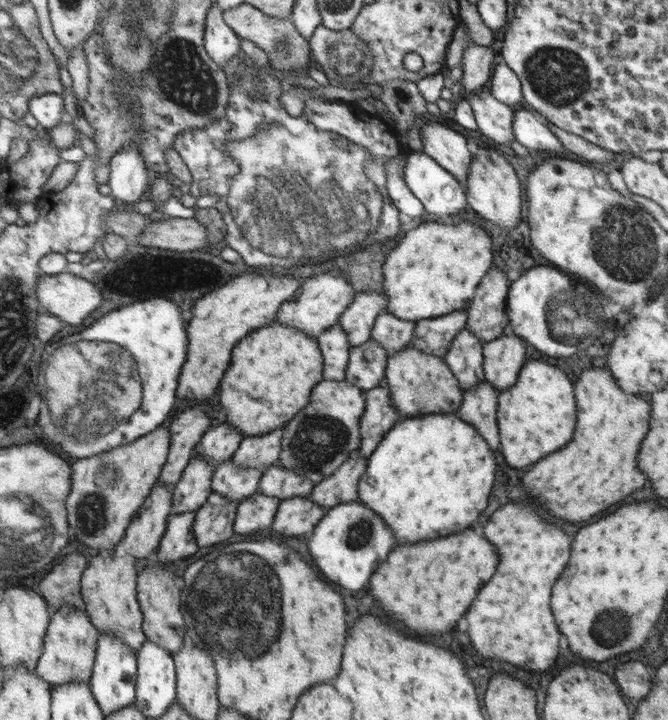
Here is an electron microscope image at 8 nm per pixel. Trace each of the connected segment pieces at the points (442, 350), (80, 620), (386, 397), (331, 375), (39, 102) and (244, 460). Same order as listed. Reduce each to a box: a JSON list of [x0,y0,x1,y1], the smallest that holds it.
[[410,309,467,357],[37,604,102,686],[357,383,402,457],[317,323,352,380],[31,93,68,131],[231,427,284,472]]

